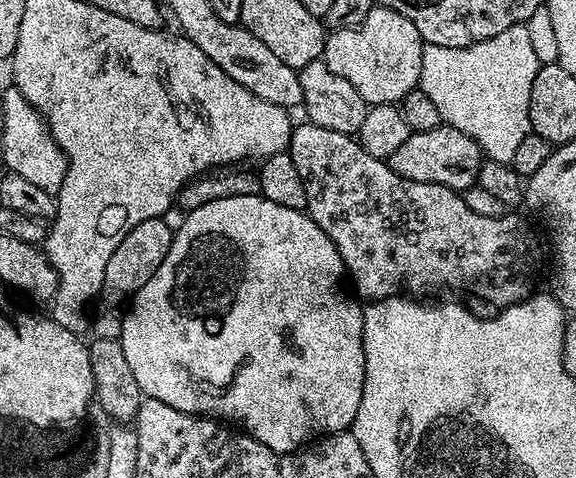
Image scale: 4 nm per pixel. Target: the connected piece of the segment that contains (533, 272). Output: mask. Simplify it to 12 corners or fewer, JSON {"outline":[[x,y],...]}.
{"outline":[[306,120],[306,213],[363,300],[460,290],[479,318],[531,297],[515,212],[397,176]]}

